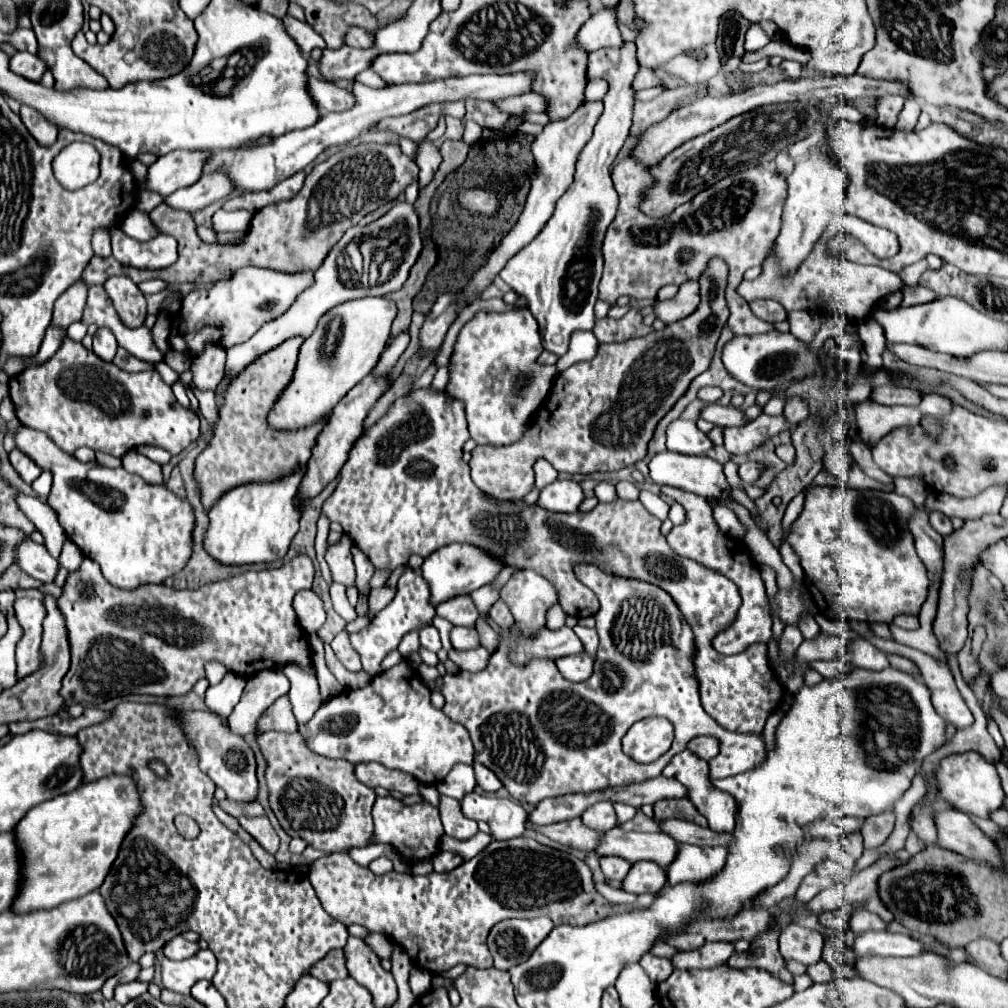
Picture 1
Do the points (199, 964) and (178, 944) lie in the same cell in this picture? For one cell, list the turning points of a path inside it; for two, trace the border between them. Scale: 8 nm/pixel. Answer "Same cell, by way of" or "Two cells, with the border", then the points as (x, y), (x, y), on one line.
Two cells, with the border (162, 950), (163, 954), (167, 958), (169, 958), (169, 960), (181, 961), (186, 960), (188, 957), (194, 956), (197, 952), (199, 952), (200, 949)

